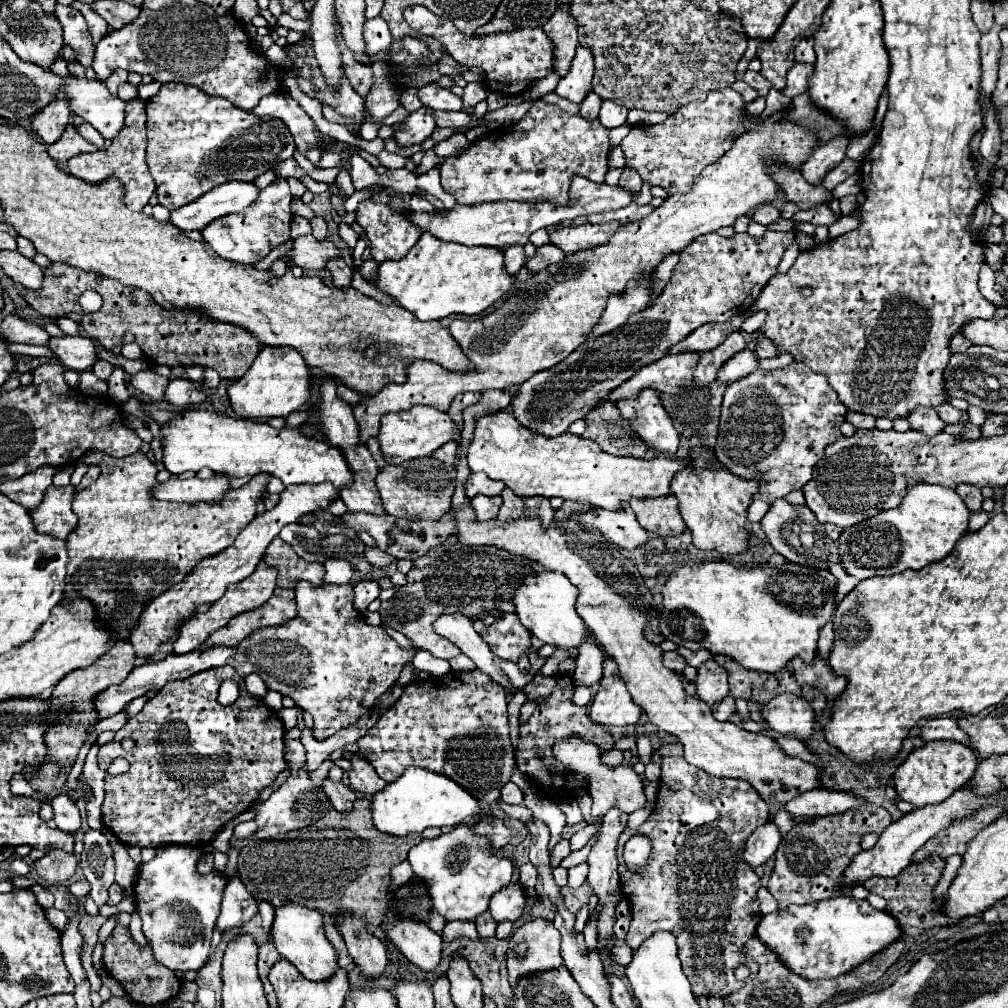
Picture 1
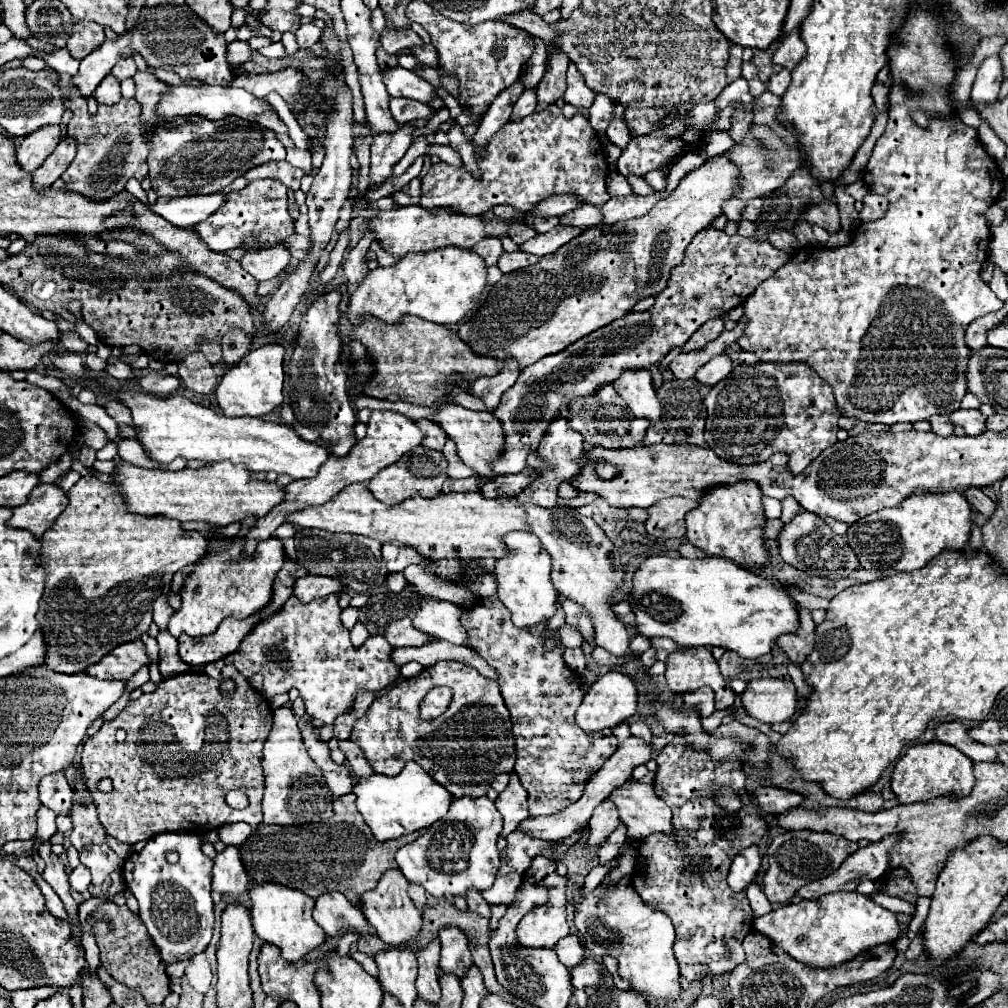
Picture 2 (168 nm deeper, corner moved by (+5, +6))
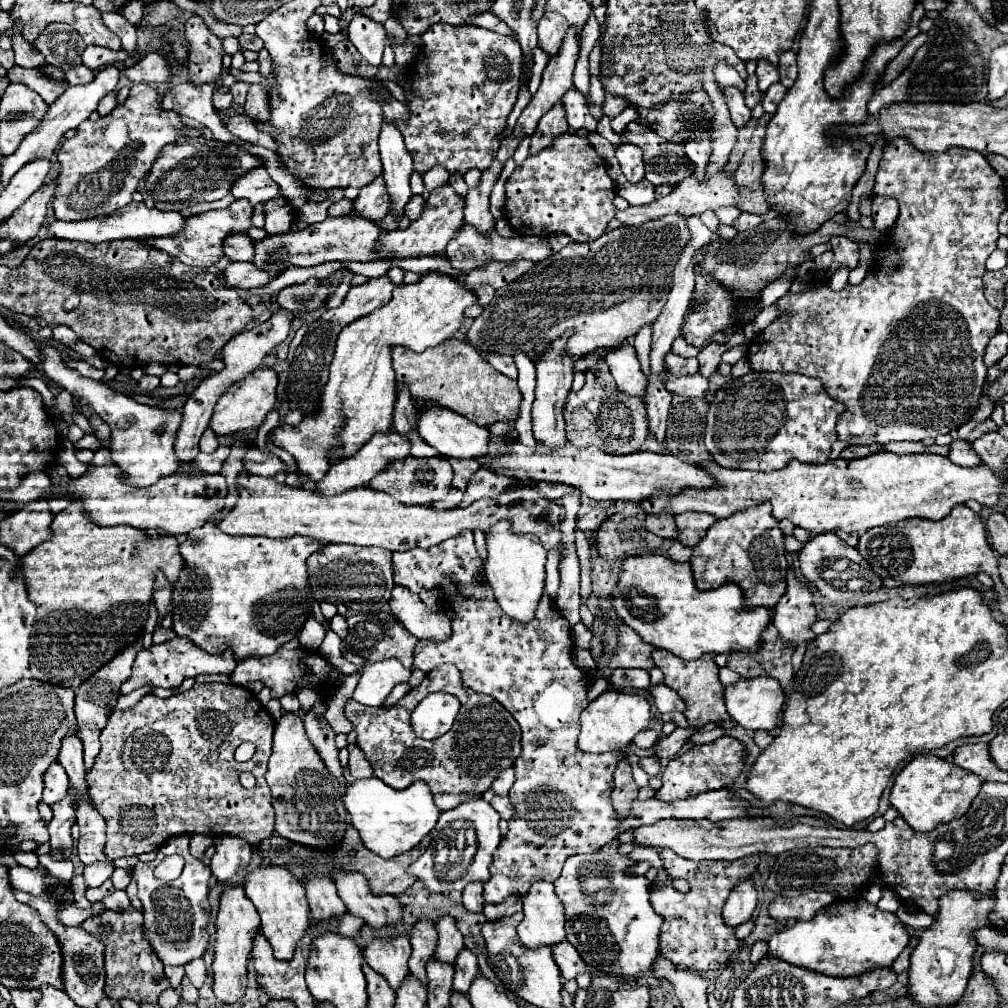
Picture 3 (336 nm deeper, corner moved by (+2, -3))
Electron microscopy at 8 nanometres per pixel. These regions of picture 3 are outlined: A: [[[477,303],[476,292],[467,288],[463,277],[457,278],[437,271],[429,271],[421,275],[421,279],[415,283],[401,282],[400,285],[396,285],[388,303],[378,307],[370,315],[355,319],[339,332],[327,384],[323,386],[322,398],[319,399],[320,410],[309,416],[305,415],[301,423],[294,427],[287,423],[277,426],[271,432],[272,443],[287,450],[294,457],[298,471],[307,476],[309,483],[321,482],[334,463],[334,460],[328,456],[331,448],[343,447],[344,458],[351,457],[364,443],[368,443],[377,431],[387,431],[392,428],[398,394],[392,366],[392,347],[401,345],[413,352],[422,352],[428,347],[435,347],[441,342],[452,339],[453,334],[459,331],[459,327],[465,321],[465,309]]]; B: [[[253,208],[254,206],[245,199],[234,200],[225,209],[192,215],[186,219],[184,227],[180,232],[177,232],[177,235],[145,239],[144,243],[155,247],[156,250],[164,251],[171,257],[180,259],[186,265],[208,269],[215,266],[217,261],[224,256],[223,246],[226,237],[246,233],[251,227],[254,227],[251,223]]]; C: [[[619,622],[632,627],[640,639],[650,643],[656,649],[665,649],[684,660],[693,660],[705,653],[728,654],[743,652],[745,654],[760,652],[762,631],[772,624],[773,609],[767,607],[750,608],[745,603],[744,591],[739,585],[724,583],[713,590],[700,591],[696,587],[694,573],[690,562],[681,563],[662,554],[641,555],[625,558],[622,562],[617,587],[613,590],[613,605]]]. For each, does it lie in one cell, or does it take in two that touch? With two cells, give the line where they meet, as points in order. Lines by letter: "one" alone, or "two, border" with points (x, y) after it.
A: one
B: one
C: one

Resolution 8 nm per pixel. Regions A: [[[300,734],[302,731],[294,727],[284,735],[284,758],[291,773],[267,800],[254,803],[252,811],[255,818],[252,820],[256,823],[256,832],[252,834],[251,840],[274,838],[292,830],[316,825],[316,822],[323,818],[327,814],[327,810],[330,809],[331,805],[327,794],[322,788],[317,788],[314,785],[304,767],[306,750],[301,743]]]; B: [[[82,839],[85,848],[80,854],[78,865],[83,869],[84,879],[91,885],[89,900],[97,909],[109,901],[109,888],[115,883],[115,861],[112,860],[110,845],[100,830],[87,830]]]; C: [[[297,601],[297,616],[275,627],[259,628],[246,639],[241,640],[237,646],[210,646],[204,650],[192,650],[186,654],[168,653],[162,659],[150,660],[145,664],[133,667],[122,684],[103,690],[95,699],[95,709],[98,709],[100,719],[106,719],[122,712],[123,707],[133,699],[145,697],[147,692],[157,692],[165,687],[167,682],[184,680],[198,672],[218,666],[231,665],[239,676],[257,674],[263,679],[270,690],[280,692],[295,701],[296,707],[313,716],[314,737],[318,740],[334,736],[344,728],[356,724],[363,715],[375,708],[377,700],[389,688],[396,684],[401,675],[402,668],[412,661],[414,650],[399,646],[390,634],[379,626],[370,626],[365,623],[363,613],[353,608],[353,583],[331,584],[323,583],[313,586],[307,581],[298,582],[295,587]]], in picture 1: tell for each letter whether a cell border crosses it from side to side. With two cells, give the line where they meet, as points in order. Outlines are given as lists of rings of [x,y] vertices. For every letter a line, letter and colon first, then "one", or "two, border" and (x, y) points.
A: one
B: one
C: one

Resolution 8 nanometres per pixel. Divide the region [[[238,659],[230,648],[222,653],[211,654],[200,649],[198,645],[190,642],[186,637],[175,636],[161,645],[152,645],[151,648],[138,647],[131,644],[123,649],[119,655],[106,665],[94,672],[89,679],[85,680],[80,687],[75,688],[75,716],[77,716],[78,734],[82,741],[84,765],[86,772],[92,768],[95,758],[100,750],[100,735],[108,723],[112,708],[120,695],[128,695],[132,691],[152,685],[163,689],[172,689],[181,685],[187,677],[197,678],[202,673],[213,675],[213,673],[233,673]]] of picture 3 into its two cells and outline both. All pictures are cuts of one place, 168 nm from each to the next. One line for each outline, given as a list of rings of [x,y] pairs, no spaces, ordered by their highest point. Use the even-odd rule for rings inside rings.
[[[175,636],[161,645],[152,645],[151,648],[139,647],[135,662],[132,666],[130,677],[121,684],[120,695],[128,695],[132,691],[152,685],[153,687],[162,687],[163,689],[172,689],[181,685],[187,677],[197,678],[202,673],[213,675],[213,673],[227,674],[233,673],[238,663],[238,659],[230,648],[222,653],[211,654],[200,649],[198,645],[190,642],[186,637]]]
[[[131,644],[130,647],[123,649],[119,655],[115,655],[113,659],[106,665],[94,672],[89,679],[85,680],[80,687],[75,688],[75,716],[77,716],[78,734],[82,741],[84,765],[86,772],[92,768],[95,758],[100,750],[100,735],[108,723],[109,715],[112,708],[120,696],[121,684],[127,680],[132,672],[132,666],[135,662],[135,656],[139,647],[137,644]]]

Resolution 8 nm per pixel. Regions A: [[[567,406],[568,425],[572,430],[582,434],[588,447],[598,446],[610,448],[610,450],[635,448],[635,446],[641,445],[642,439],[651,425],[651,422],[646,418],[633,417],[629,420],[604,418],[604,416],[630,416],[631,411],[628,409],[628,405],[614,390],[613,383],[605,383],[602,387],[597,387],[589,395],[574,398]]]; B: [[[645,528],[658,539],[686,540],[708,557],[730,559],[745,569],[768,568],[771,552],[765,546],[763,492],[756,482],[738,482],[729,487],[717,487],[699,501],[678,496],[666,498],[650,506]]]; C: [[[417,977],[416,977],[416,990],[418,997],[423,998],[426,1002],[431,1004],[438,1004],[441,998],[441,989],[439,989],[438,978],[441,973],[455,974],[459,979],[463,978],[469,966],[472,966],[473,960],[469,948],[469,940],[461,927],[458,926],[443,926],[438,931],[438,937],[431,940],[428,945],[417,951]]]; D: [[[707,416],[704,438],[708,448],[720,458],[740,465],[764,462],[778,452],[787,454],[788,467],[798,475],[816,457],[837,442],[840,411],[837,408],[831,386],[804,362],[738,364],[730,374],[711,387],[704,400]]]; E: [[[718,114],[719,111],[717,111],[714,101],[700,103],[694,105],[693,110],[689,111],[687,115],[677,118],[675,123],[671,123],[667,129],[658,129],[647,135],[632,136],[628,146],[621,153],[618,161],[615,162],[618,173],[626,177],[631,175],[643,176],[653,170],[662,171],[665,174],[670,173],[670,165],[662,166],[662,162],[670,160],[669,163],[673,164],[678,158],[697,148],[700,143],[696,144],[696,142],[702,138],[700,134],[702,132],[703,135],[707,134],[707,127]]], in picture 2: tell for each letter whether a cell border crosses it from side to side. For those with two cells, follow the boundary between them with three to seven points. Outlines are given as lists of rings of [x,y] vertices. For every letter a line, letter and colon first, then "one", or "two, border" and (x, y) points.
A: one
B: two, border (699, 501), (698, 505), (684, 519), (685, 539)
C: two, border (438, 937), (440, 943), (438, 966), (441, 972)
D: one
E: one

